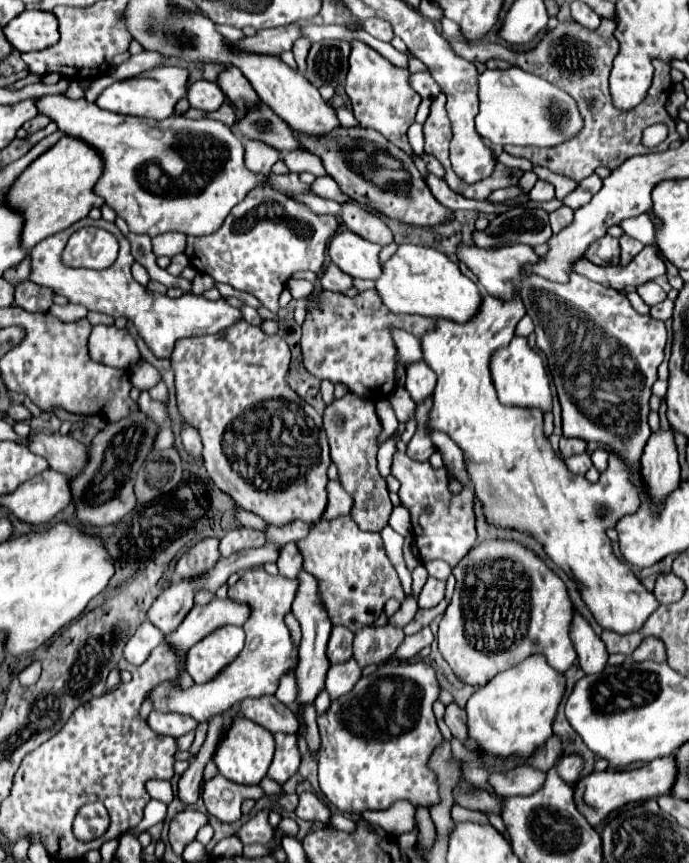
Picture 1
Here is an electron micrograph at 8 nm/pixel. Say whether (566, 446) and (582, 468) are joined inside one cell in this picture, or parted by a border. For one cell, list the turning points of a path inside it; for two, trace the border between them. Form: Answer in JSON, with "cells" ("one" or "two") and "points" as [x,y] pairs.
{"cells":"two","points":[[564,460],[567,459],[567,457],[577,456],[578,454],[585,453],[586,451]]}

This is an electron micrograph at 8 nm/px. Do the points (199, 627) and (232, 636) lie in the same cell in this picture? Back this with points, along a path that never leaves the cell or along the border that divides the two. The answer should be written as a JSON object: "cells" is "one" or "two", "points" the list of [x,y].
{"cells":"two","points":[[186,665],[186,654],[189,652],[189,649],[215,629],[220,629],[225,625],[243,627]]}

